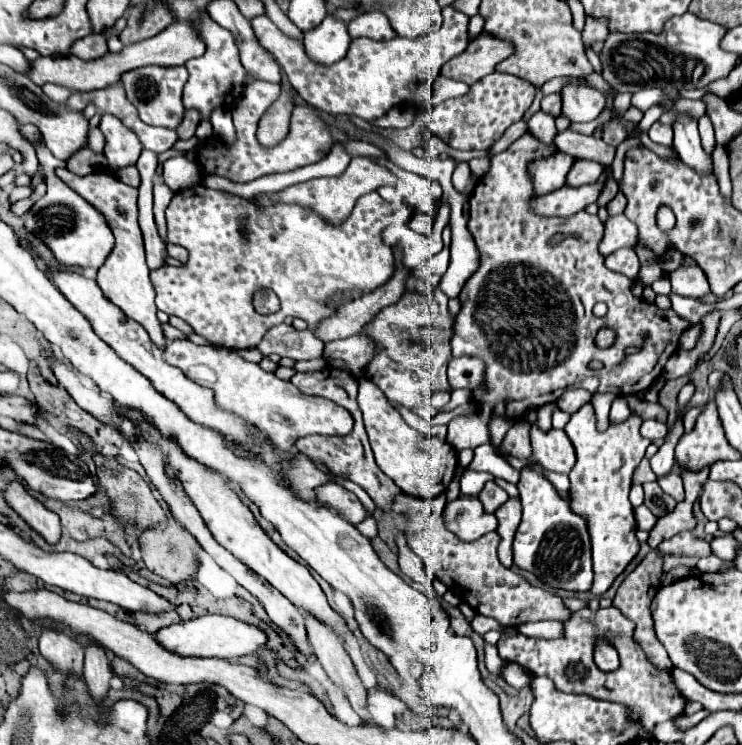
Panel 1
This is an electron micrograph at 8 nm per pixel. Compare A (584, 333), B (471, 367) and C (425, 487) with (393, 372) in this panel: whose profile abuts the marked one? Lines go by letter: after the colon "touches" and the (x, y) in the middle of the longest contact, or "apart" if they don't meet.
A: touches (452, 337)
B: touches (446, 374)
C: touches (378, 388)

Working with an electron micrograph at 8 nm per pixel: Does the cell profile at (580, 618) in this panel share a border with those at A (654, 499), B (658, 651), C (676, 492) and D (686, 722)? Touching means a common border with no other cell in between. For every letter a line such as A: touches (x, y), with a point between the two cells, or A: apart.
A: apart
B: touches (639, 641)
C: apart
D: touches (679, 716)

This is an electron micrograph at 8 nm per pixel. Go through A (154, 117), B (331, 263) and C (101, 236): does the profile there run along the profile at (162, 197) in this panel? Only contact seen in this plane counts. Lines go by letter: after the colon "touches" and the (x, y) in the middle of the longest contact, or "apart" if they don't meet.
A: apart
B: touches (165, 217)
C: apart

